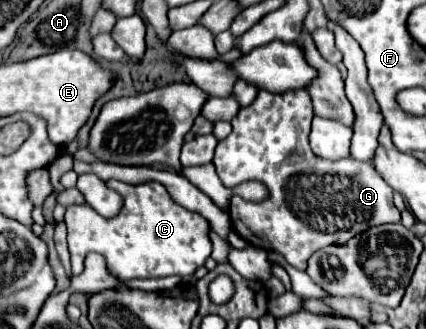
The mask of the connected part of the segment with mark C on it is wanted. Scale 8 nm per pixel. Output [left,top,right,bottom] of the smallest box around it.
[64,179,212,279]

